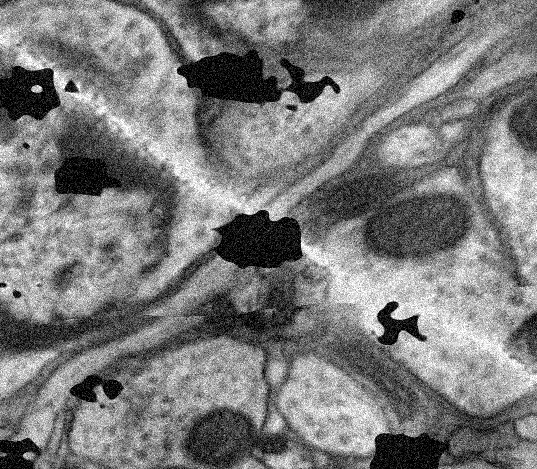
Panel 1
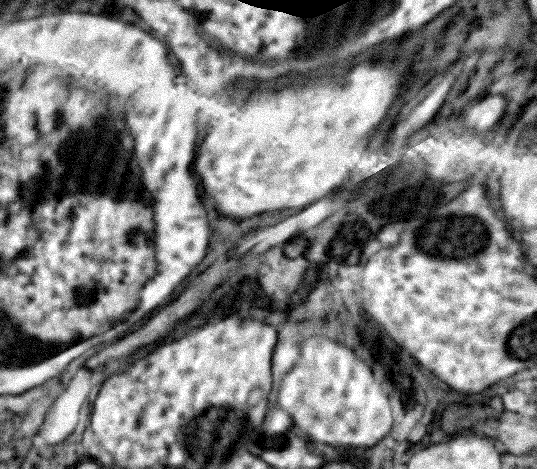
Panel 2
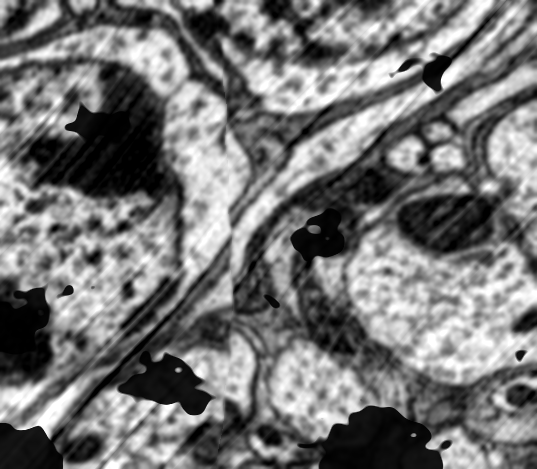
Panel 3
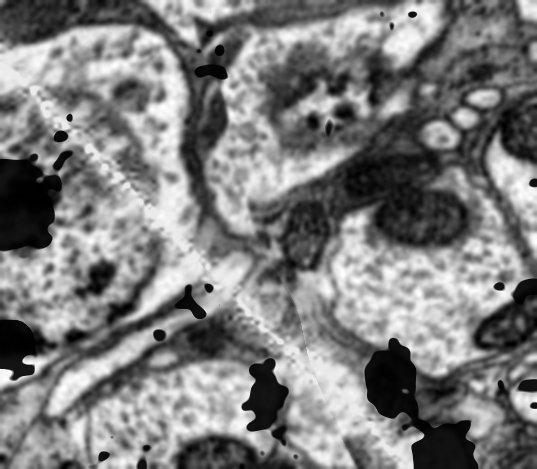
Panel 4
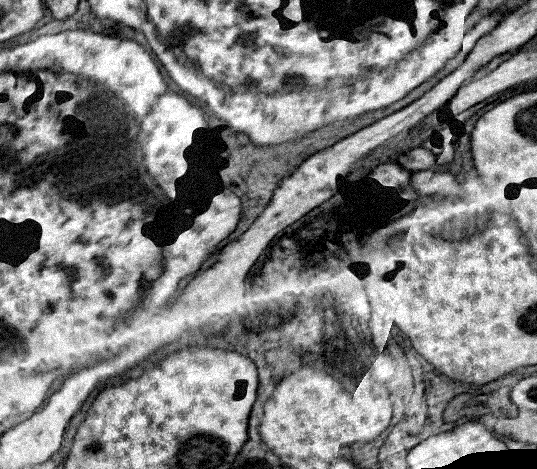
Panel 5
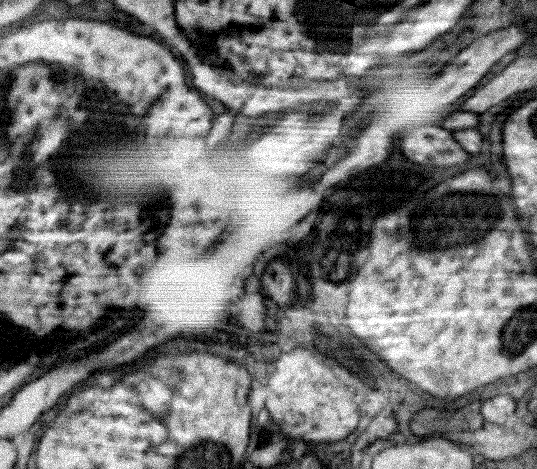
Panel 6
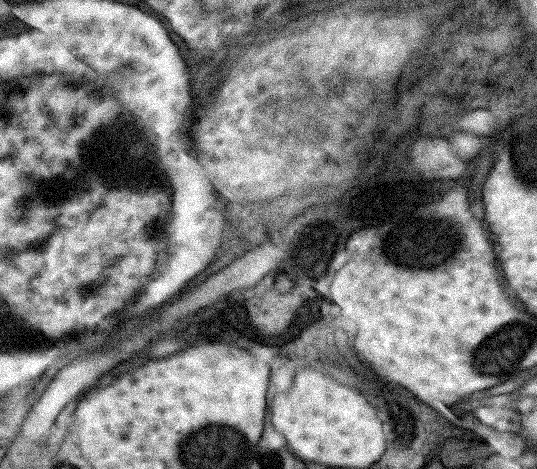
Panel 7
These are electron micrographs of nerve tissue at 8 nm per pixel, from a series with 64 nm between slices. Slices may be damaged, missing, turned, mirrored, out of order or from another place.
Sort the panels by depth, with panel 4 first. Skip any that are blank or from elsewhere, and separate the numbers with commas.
4, 7, 2, 1, 6, 5, 3

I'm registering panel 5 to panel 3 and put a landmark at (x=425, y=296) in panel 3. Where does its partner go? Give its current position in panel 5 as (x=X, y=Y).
(x=441, y=288)

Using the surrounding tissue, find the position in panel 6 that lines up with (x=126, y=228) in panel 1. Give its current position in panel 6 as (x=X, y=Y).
(x=117, y=237)

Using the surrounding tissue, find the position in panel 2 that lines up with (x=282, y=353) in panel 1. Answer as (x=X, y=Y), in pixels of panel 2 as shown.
(x=293, y=336)

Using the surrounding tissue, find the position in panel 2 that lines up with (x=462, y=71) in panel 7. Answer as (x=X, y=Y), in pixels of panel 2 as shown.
(x=459, y=83)

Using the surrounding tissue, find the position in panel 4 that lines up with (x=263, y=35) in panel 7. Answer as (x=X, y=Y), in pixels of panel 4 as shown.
(x=265, y=27)

